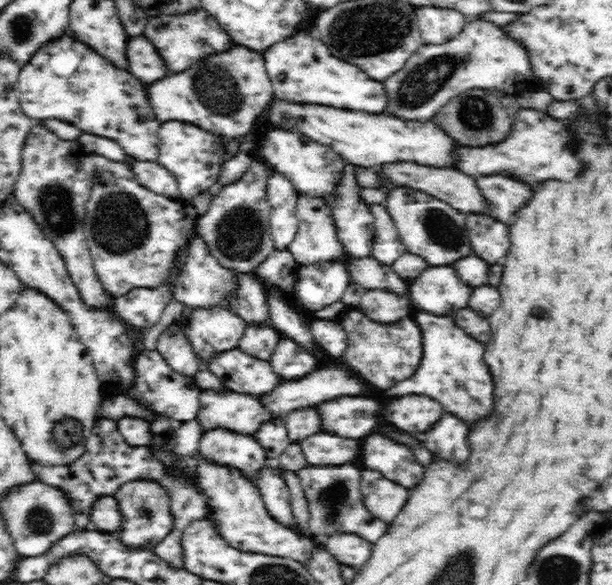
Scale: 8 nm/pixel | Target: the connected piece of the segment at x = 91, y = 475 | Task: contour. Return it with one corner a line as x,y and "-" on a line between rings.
99,414
94,424
95,434
91,434
87,442
87,454
79,458
71,466
31,466
35,470
35,480
47,483
49,486
61,486
61,489
69,496
73,504
75,526
77,529
85,529
89,524
89,512
97,498
111,496
119,490
122,484
135,479
150,479
162,484
168,477
168,469
159,457
151,454
145,446
129,446
124,436
119,432
117,419
111,419

